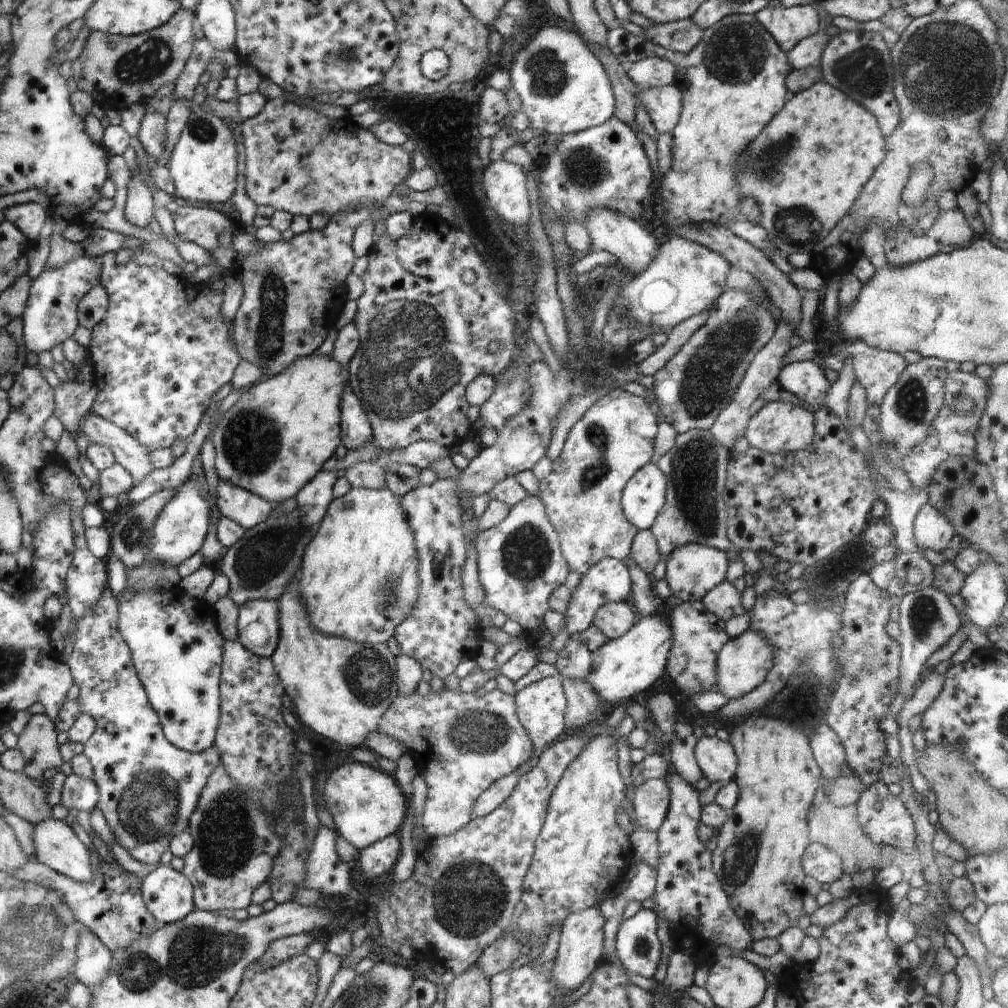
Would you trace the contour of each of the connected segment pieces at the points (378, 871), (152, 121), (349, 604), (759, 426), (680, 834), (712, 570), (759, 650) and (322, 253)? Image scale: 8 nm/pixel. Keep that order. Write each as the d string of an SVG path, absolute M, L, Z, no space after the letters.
M398 833L388 835L382 840L359 851L361 855L361 869L371 879L386 872L392 872L401 853Z
M148 110L142 119L137 137L144 150L152 158L158 159L158 156L162 156L162 152L164 152L164 140L166 140L167 128L166 117L156 110Z
M387 486L384 488L354 488L352 487L344 496L334 498L326 510L326 514L322 520L322 524L318 526L316 534L310 539L302 556L302 564L298 571L298 586L300 586L300 595L304 600L306 612L310 616L312 626L328 636L338 636L346 640L352 640L357 643L368 643L375 645L378 643L387 643L392 636L395 636L396 627L402 624L410 614L412 608L418 600L418 554L416 554L416 546L414 540L414 532L410 528L410 522L402 510L401 497L395 496Z
M767 402L746 424L744 436L749 446L768 454L790 452L812 448L815 435L814 412L788 402Z
M672 764L665 781L670 788L670 806L662 826L657 830L659 857L655 868L657 879L654 896L652 896L653 911L660 916L660 920L668 922L670 938L675 947L692 957L696 962L696 967L704 964L710 967L726 956L742 957L742 952L751 949L754 940L750 932L746 930L745 924L740 922L738 916L734 914L728 895L712 870L712 853L698 838L698 824L701 823L702 814L698 792L686 780L682 780L682 776L674 770Z
M686 544L676 548L666 560L666 576L672 596L679 602L701 601L707 592L725 581L729 562L726 551L721 551L702 544Z
M748 629L744 634L740 634L736 638L729 638L728 642L718 652L716 690L724 694L728 699L742 698L742 696L752 692L764 682L774 663L774 648L770 646L770 642L762 634Z
M378 204L378 206L360 206L358 210L348 210L348 212L338 212L338 214L334 214L329 218L328 224L322 230L314 230L310 229L304 233L296 234L292 239L285 241L280 240L276 242L268 242L265 243L260 250L256 250L248 253L242 252L242 246L238 248L238 253L241 254L242 261L239 263L238 267L238 276L240 277L240 286L242 286L242 300L240 300L240 306L235 314L234 320L231 322L232 325L232 340L234 340L234 346L236 346L236 350L238 350L238 356L242 360L248 360L248 362L252 362L252 364L256 364L258 368L260 368L260 372L264 375L264 377L276 376L276 374L280 374L280 372L284 372L286 368L292 366L294 364L294 360L298 360L298 358L304 358L304 356L310 356L313 354L320 346L322 342L326 340L326 336L328 336L328 306L330 306L330 302L332 302L332 298L334 298L334 294L336 294L336 290L340 288L340 286L344 285L344 278L352 272L352 267L356 256L354 254L352 248L352 240L354 236L354 230L364 222L364 220L368 220L370 216L372 216L372 212L378 210L383 204Z

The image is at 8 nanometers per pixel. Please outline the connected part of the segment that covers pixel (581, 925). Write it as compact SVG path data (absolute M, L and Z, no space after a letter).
M586 908L582 912L570 914L566 920L563 920L562 931L560 932L560 941L558 953L552 964L552 980L560 984L560 988L572 993L582 986L582 983L602 962L603 944L604 944L604 916L599 908Z

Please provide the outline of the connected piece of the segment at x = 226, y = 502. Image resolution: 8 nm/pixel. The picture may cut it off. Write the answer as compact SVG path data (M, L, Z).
M218 478L215 499L213 500L221 516L238 522L245 529L264 522L274 508L273 503L264 500L261 496L234 486L222 478Z

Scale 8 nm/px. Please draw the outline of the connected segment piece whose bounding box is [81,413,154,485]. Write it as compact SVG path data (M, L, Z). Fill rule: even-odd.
M91 413L85 416L81 429L90 443L100 442L112 450L116 463L128 470L135 485L154 470L150 462L150 450L116 424Z

